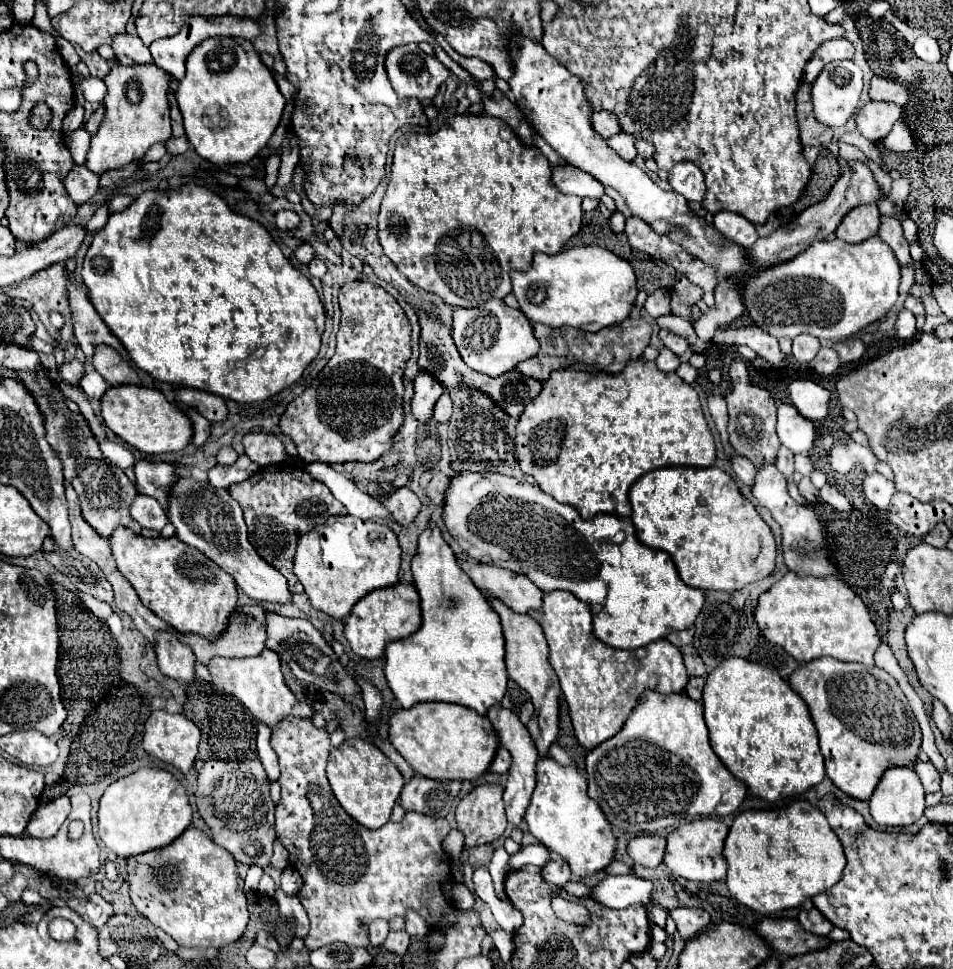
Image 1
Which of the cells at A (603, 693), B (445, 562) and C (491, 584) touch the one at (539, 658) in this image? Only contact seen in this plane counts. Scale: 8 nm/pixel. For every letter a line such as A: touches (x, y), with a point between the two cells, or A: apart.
A: touches (549, 659)
B: touches (503, 636)
C: touches (507, 606)

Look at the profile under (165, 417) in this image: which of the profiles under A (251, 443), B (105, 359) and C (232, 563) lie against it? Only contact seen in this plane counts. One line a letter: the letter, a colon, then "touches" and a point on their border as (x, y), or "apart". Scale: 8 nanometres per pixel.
A: apart
B: touches (125, 384)
C: apart

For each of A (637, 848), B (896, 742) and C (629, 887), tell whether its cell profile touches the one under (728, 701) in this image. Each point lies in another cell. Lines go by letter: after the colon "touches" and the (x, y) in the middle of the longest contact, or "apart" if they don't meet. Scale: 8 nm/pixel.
A: apart
B: touches (812, 722)
C: apart

